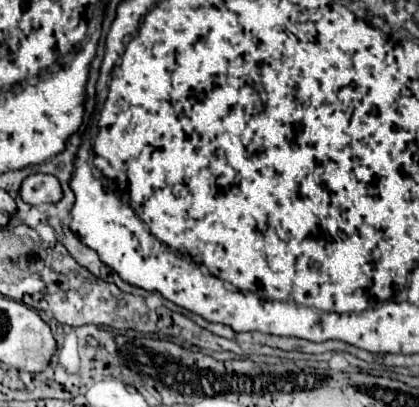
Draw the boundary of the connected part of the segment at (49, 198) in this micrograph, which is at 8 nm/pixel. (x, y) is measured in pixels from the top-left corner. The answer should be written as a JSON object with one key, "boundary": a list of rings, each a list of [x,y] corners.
{"boundary":[[[40,172],[30,174],[22,180],[20,198],[32,206],[38,206],[44,202],[58,202],[62,198],[60,182],[50,174],[40,174]]]}

